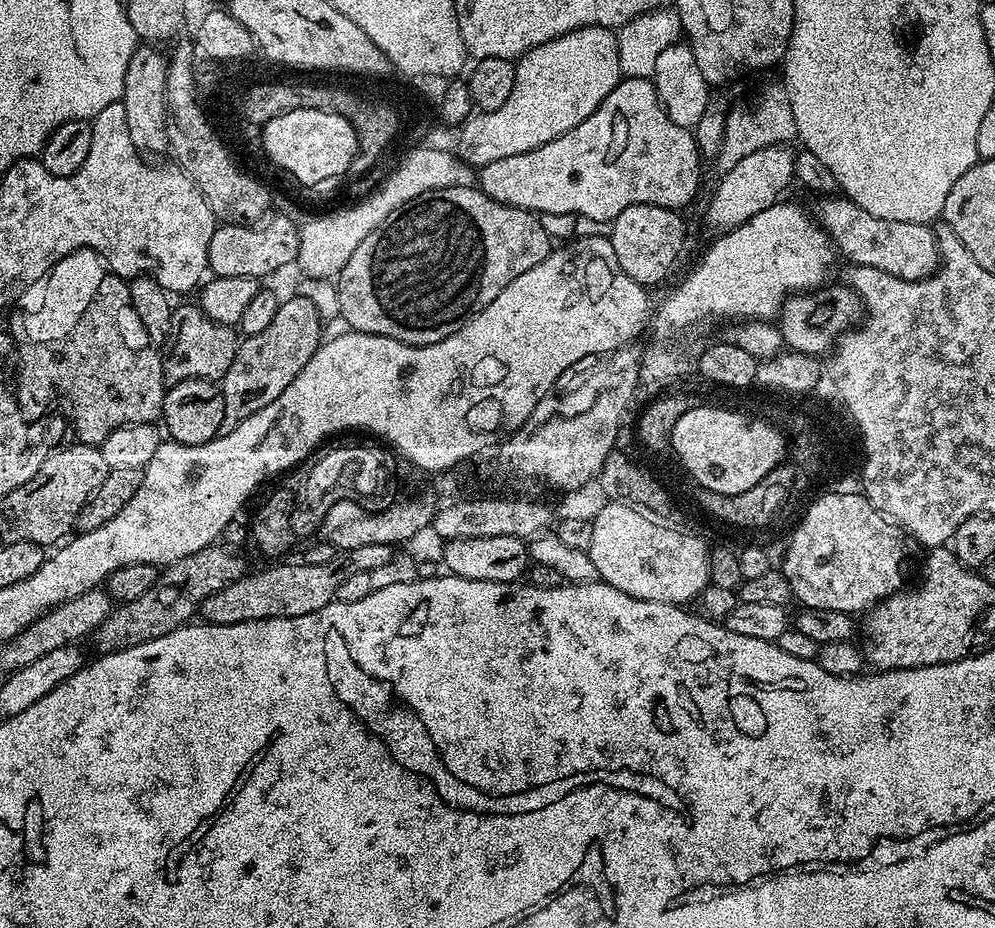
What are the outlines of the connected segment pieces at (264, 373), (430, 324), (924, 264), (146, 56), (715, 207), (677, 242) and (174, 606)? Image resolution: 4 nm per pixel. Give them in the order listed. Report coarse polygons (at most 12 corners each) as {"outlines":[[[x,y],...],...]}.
{"outlines":[[[299,294],[245,337],[220,381],[221,435],[274,402],[322,343]],[[476,186],[411,200],[350,254],[351,331],[433,344],[554,247]],[[843,194],[811,215],[853,265],[924,280],[940,267],[927,224],[894,222]],[[133,52],[122,103],[132,144],[169,151],[168,62]],[[783,144],[725,171],[704,220],[713,233],[742,226],[793,183]],[[635,204],[611,220],[618,266],[662,283],[684,248],[683,215]],[[214,543],[167,565],[91,632],[103,654],[184,627],[245,575]]]}

